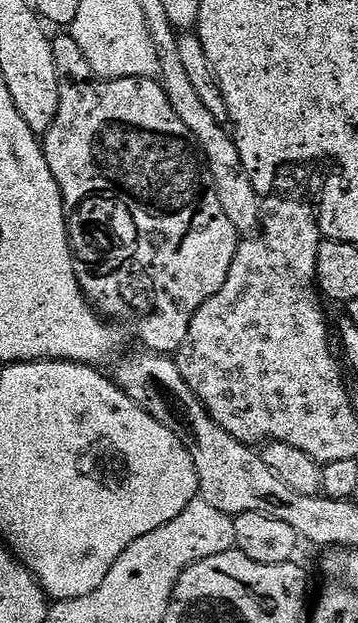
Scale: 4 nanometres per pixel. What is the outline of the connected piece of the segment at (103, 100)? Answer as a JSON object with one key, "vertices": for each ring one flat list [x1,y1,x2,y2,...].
{"vertices":[[63,32,58,39,52,41,53,48,53,64,57,68,57,76,59,77,59,107,57,108,57,120,53,120,53,124,49,128,47,134,42,135,41,145,43,147,43,155,49,164,49,168,53,172,53,176,59,185,59,191,63,197,63,214,67,217,67,237,71,240,71,252,77,259,80,267,88,266,91,269,91,282,95,286,100,286,107,294,112,294,115,298,99,298,94,299,93,305,100,315,112,316,118,310,124,310,131,317,131,322,135,325,135,334,144,342,146,349,152,354,161,354,164,356,174,355,175,351,181,348,181,344,185,344,185,335,189,333,189,324,193,324,193,316,197,316,197,308,201,308,201,304,205,304,205,300,209,300,209,296,217,296,217,292,221,292,221,284,225,284,225,276,229,276,229,264,233,264,233,256,237,252,241,241,241,235,238,230,233,228,233,224,229,224,229,216,225,216,225,208,221,208,221,200,217,200,217,188,213,176,207,167,207,161,203,155,202,148,197,144,197,140,193,136,193,132,189,132,189,128,185,128,185,123,181,121,181,116,177,116,177,112,173,112,173,104,169,104,169,100,165,96,162,85,155,78,112,78,104,80,91,72,89,60,85,60,85,52,81,52,81,48,77,48,77,40,73,40,70,33]]}

